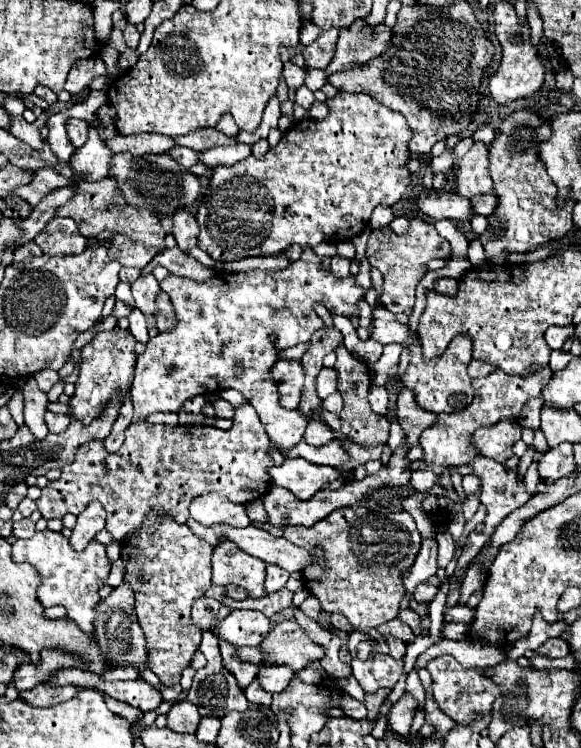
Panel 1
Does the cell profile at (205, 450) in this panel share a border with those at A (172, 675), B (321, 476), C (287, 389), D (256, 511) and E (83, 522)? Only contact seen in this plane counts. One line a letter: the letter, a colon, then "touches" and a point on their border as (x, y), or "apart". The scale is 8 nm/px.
A: touches (147, 517)
B: touches (269, 475)
C: apart
D: touches (252, 500)
E: touches (101, 507)

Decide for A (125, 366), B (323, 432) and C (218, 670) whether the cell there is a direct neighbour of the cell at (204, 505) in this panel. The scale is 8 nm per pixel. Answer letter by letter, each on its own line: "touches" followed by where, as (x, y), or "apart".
A: apart
B: apart
C: apart

